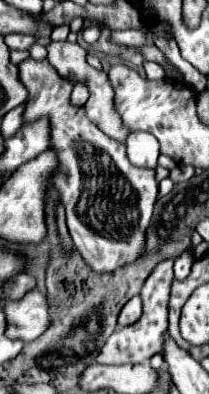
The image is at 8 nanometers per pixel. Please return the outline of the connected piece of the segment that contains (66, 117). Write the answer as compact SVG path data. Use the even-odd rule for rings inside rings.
M25 59L19 63L19 79L29 91L29 101L25 107L25 123L39 119L41 115L49 117L51 123L51 147L59 157L59 173L55 173L55 187L59 189L61 203L65 205L69 235L87 261L87 265L97 273L111 273L117 267L135 261L145 249L145 229L151 221L153 205L157 201L157 181L153 169L141 169L129 163L125 145L107 137L103 131L95 129L95 125L87 119L85 111L73 107L69 103L69 93L73 89L73 81L61 77L57 69L47 59Z

